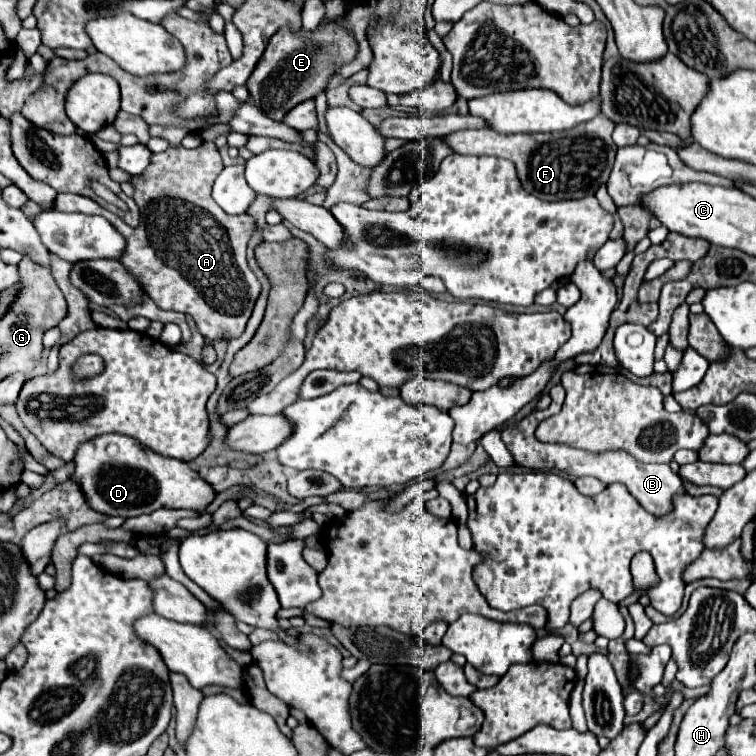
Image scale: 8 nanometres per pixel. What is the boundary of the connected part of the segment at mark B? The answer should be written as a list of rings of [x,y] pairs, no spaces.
[[[548,408],[546,410],[536,410],[522,420],[514,422],[506,430],[502,430],[502,440],[508,446],[508,450],[514,454],[514,460],[522,468],[530,470],[552,470],[552,472],[564,472],[568,476],[594,476],[600,478],[604,484],[614,484],[622,482],[628,486],[630,494],[652,514],[664,516],[672,510],[672,496],[674,494],[684,494],[684,486],[678,474],[670,470],[668,464],[644,464],[638,462],[636,458],[630,458],[630,454],[624,454],[624,450],[606,450],[606,452],[588,452],[588,450],[578,450],[574,446],[566,444],[544,444],[536,440],[534,430],[536,426],[548,418]]]

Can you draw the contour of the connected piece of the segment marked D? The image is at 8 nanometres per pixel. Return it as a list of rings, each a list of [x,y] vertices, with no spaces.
[[[102,434],[90,442],[82,442],[74,454],[74,478],[92,510],[106,516],[130,518],[152,514],[158,508],[188,508],[200,512],[216,496],[212,486],[186,462],[154,454],[124,434]]]

